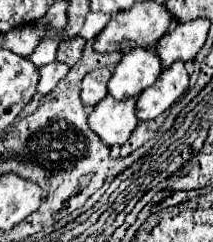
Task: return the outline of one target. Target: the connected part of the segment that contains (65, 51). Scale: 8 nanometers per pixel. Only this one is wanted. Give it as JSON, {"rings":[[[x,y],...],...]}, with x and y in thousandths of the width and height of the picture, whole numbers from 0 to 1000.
{"rings":[[[394,153],[310,161],[300,178],[282,178],[282,194],[272,194],[272,211],[263,211],[263,244],[338,277],[338,269],[385,236],[394,186],[404,186],[404,161],[394,161]]]}

